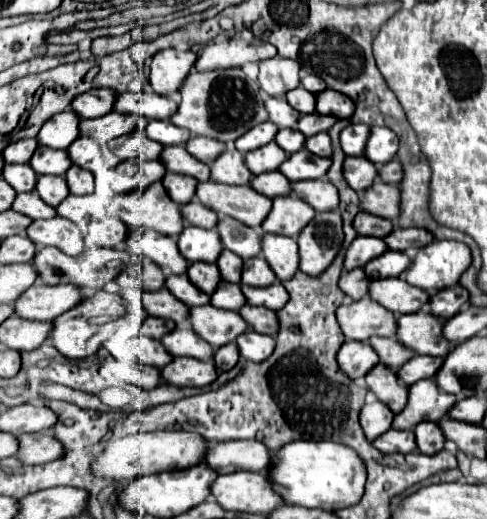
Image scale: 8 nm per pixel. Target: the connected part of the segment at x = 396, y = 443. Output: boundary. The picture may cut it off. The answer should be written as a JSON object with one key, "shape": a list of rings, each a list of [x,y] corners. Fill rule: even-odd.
{"shape":[[[389,429],[389,431],[383,433],[381,437],[377,437],[377,439],[373,441],[373,445],[375,445],[381,453],[413,453],[413,451],[417,451],[417,443],[415,443],[413,431]]]}

